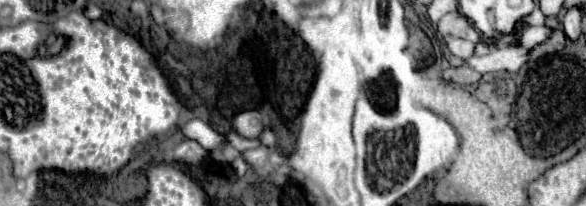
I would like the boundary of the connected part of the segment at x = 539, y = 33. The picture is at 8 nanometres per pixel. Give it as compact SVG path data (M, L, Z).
M528 27L522 35L520 35L520 47L526 47L526 49L532 49L536 47L538 43L546 41L550 37L550 29L548 27Z

